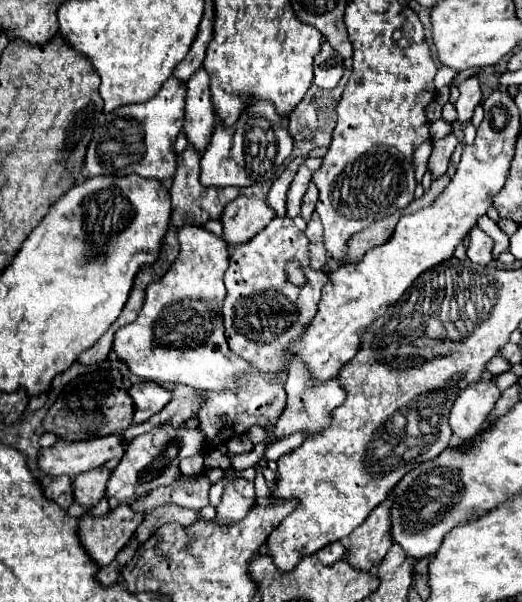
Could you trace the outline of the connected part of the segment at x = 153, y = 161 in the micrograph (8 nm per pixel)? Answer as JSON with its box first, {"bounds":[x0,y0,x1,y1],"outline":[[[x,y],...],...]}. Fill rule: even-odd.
{"bounds":[83,78,185,180],"outline":[[[169,78],[155,98],[143,104],[127,104],[111,114],[101,114],[93,140],[87,148],[83,176],[97,174],[145,174],[145,178],[163,180],[175,176],[175,138],[183,126],[185,84]]]}

